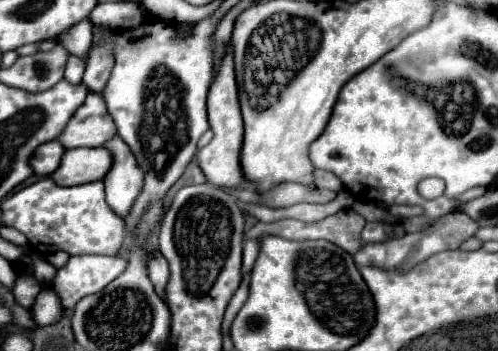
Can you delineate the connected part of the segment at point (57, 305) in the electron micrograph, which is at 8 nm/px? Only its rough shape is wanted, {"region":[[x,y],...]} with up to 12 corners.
{"region":[[51,287],[39,293],[33,315],[39,325],[53,325],[65,315]]}

